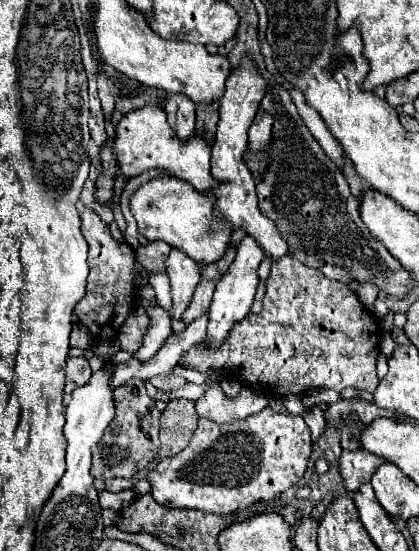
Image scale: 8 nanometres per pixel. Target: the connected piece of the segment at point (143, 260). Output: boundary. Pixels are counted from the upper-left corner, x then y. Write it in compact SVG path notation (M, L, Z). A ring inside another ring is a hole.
M157 240L157 242L149 242L147 246L139 246L135 254L137 254L137 262L145 266L147 272L161 272L165 270L165 258L169 256L169 250L171 250L169 244Z

